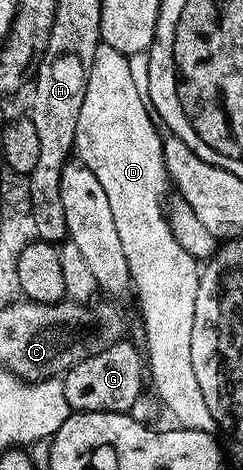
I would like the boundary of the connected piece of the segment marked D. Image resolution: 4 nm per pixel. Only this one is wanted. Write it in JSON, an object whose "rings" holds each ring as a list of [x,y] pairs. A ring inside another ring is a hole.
{"rings":[[[98,43],[95,50],[95,62],[91,66],[91,74],[87,82],[87,94],[83,98],[83,110],[79,110],[78,125],[76,127],[76,142],[74,144],[74,153],[76,159],[90,171],[90,177],[101,183],[104,191],[109,199],[113,216],[115,216],[115,224],[121,242],[123,243],[123,251],[127,257],[128,266],[130,268],[130,276],[132,278],[132,291],[137,291],[137,304],[141,307],[141,320],[145,323],[145,346],[143,345],[144,355],[147,357],[147,370],[153,374],[153,386],[157,390],[157,396],[165,403],[165,408],[174,416],[176,423],[183,428],[191,430],[216,433],[218,431],[215,418],[211,418],[211,410],[207,410],[207,402],[203,402],[203,390],[199,390],[199,382],[195,379],[195,370],[191,370],[191,326],[195,326],[195,294],[199,294],[199,282],[201,281],[201,266],[194,257],[179,246],[179,242],[174,238],[173,231],[169,228],[168,219],[166,218],[162,200],[163,194],[169,189],[169,179],[163,158],[163,136],[160,135],[158,125],[153,122],[147,112],[147,101],[140,97],[137,87],[134,85],[134,79],[131,78],[131,69],[128,65],[129,57],[125,56],[119,50],[115,50],[115,46],[107,46],[105,43]]]}

